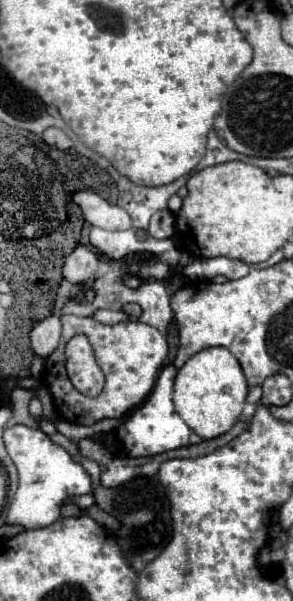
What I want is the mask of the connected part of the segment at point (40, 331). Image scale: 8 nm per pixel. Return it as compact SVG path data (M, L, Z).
M57 315L39 321L31 331L31 347L35 355L49 357L57 347L59 337L61 337L61 319Z

